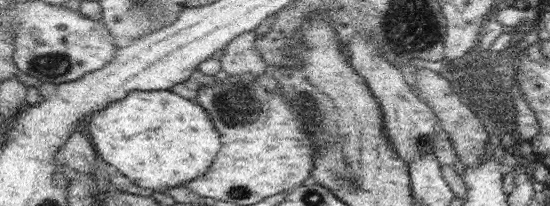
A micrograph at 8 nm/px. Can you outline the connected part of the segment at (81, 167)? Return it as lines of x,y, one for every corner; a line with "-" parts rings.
75,130
59,147
55,167
65,164
76,172
91,172
97,175
96,166
99,162
99,155
89,136

